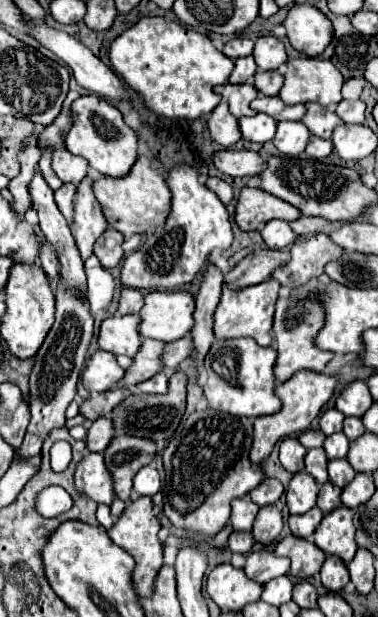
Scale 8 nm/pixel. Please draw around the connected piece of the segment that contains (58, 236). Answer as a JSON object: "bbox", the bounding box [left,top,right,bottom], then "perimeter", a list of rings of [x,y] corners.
{"bbox":[17,172,93,460],"perimeter":[[[37,172],[33,182],[31,182],[31,196],[33,196],[33,208],[39,214],[39,228],[47,242],[53,244],[57,258],[61,262],[61,280],[57,284],[57,314],[55,314],[55,324],[49,330],[41,350],[35,354],[35,366],[31,372],[31,422],[23,440],[23,446],[17,450],[17,458],[25,460],[31,456],[37,456],[41,452],[41,446],[49,432],[53,428],[65,428],[65,410],[69,402],[77,394],[77,382],[79,376],[85,368],[85,358],[89,352],[89,344],[93,338],[93,316],[89,312],[89,302],[87,302],[87,278],[83,270],[83,260],[79,256],[79,250],[75,246],[75,240],[71,236],[69,224],[59,212],[55,200],[53,200],[53,190],[47,186],[43,176]]]}

